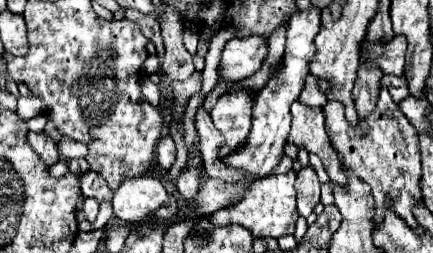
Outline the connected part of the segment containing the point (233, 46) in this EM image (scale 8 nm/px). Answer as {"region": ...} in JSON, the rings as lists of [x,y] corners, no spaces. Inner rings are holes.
{"region":[[[262,36],[232,38],[226,42],[222,50],[218,76],[232,82],[244,80],[252,76],[256,70],[260,70],[260,64],[266,58],[266,54],[268,54],[268,44]]]}

